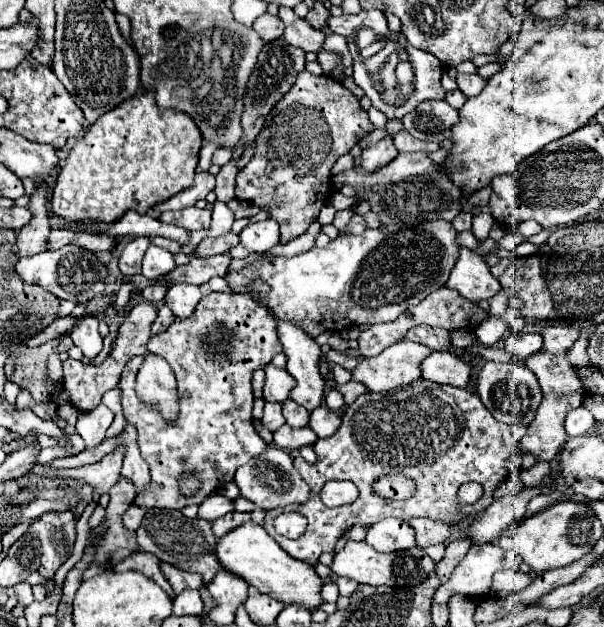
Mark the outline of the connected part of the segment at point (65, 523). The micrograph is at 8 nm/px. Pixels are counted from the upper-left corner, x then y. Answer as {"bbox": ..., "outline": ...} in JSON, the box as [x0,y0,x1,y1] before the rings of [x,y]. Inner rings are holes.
{"bbox":[27,511,75,579],"outline":[[[47,511],[33,519],[27,529],[41,543],[41,567],[39,573],[45,579],[53,579],[55,571],[67,561],[75,543],[75,517],[71,511]]]}

